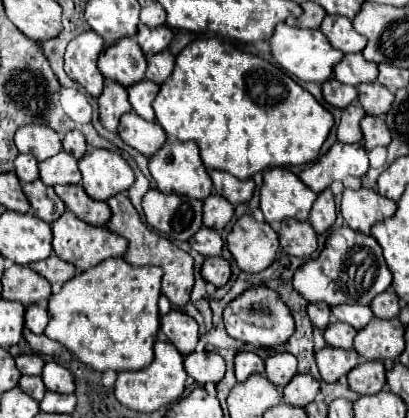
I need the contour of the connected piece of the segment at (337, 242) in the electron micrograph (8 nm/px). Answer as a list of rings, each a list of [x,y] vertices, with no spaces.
[[[340,226],[332,230],[322,252],[314,260],[306,260],[294,272],[292,284],[294,290],[308,302],[326,302],[328,306],[370,304],[374,296],[378,296],[392,284],[392,278],[378,242],[372,236],[354,232],[348,226]]]

